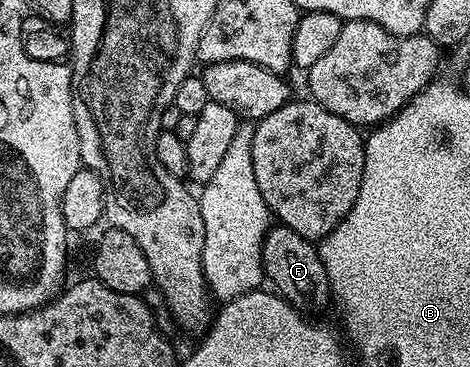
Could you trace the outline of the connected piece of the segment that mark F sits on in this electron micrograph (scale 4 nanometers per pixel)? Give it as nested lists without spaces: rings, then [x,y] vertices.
[[[275,224],[270,227],[263,241],[263,273],[266,281],[296,308],[323,306],[329,299],[329,287],[325,264],[321,260],[316,243],[303,239],[293,229]]]

